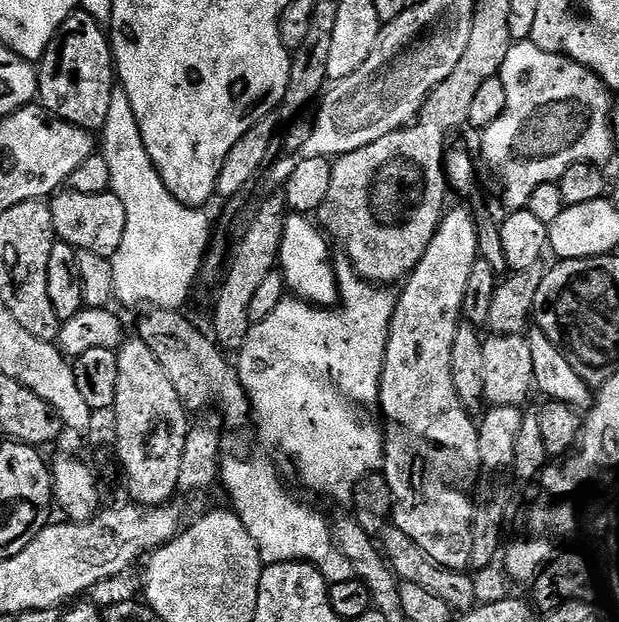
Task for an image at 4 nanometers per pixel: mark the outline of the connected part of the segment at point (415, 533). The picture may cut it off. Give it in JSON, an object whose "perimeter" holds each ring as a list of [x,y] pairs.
{"perimeter":[[[448,208],[443,222],[433,235],[433,243],[421,255],[421,263],[402,282],[403,294],[398,294],[393,319],[389,327],[387,350],[383,370],[379,376],[378,412],[383,431],[383,468],[389,483],[393,502],[393,524],[409,535],[429,559],[446,569],[466,570],[471,564],[471,520],[473,519],[472,490],[476,488],[481,473],[479,464],[479,430],[471,422],[472,414],[457,399],[453,391],[451,359],[453,335],[461,324],[465,303],[465,287],[473,271],[473,263],[479,260],[476,218],[467,209]]]}

